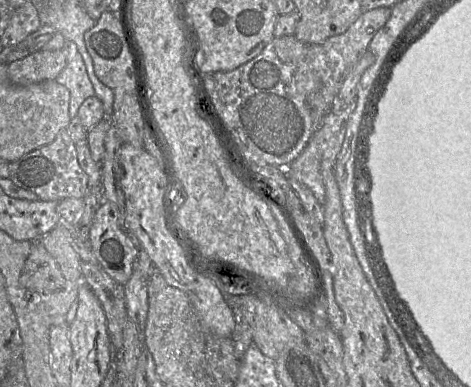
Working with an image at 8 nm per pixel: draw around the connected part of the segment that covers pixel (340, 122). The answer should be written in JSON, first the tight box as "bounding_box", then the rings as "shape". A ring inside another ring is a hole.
{"bounding_box":[285,99,356,206],"shape":[[[356,99],[340,114],[328,113],[300,155],[285,169],[287,177],[304,184],[323,206],[325,185],[321,174],[323,160],[335,161],[341,150],[347,122]]]}

